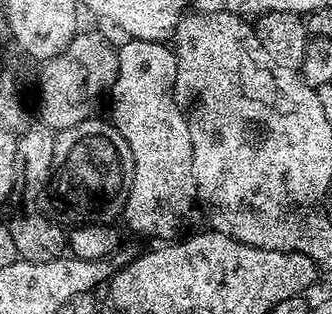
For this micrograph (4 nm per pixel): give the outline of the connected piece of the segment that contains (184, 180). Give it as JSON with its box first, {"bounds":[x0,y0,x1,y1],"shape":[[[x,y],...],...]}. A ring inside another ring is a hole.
{"bounds":[110,38,198,236],"shape":[[[131,38],[119,45],[118,74],[116,85],[112,87],[110,100],[112,104],[111,123],[126,138],[136,163],[136,177],[132,183],[132,193],[128,207],[122,216],[140,236],[168,236],[176,232],[188,220],[188,215],[198,208],[196,175],[194,174],[194,146],[190,142],[190,126],[185,109],[180,109],[176,101],[176,54],[167,43],[158,40],[133,40]]]}

